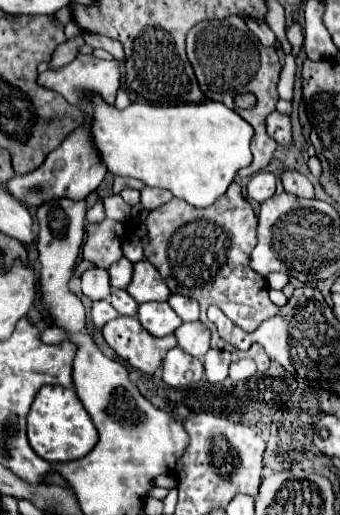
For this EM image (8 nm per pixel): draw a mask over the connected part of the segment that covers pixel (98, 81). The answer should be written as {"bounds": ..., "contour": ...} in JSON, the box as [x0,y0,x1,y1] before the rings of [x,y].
{"bounds":[37,53,119,115],"contour":[[[79,53],[69,65],[65,65],[59,71],[47,70],[38,75],[37,82],[47,89],[55,89],[61,93],[71,105],[79,107],[85,115],[93,113],[93,97],[103,97],[107,105],[115,103],[115,95],[119,91],[119,63],[113,60],[98,59],[94,55],[84,55]]]}

